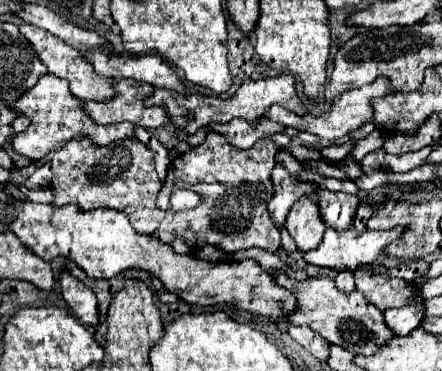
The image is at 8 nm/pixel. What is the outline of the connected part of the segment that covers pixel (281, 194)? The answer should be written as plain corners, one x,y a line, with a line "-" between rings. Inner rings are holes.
275,166
273,172
285,172
285,178
273,178
273,196
269,200
269,214
271,214
271,220
277,224
277,228
281,230
281,236
285,236
287,228
285,228
285,216
289,212
289,208
293,206
293,202
297,202
301,196
309,194
309,188
307,184
303,182
297,182
291,178
291,174
283,168
283,166

